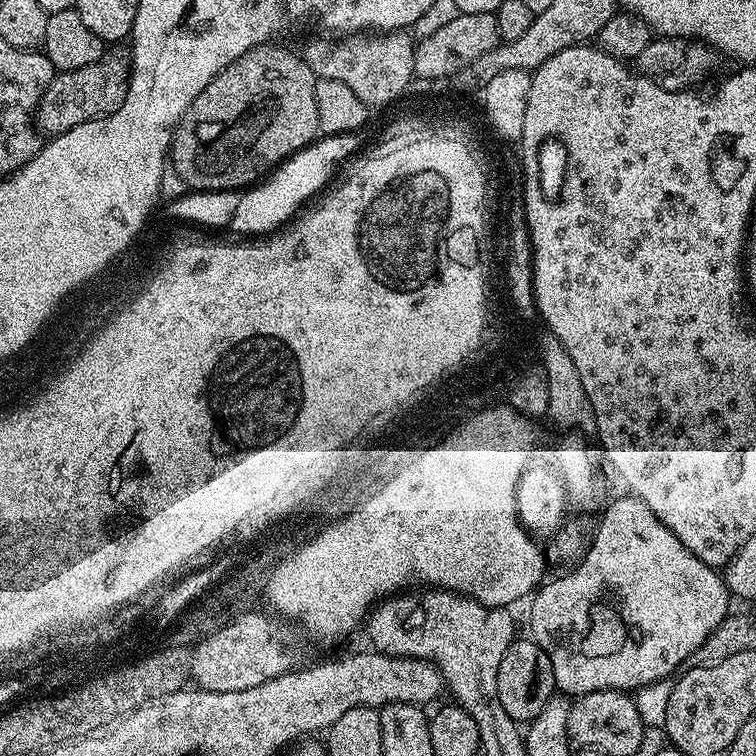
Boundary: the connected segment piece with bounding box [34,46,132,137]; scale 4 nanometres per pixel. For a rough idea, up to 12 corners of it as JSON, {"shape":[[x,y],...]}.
{"shape":[[132,57],[57,72],[34,117],[60,136],[124,104]]}

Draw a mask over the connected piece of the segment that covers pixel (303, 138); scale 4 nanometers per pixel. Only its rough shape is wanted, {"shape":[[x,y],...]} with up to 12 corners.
{"shape":[[263,44],[174,129],[195,191],[244,190],[321,135],[318,77]]}

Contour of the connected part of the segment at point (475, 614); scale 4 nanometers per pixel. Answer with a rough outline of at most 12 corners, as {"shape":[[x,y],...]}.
{"shape":[[420,590],[368,613],[371,647],[431,660],[483,747],[519,749],[498,699],[511,611]]}

